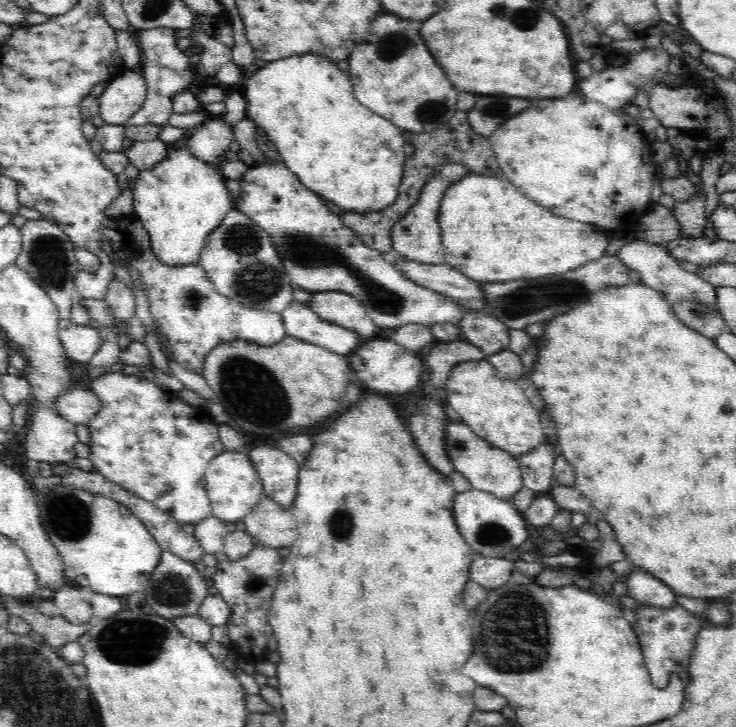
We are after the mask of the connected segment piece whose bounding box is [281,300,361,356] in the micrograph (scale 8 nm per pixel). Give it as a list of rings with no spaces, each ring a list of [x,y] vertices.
[[[296,300],[281,315],[289,336],[345,356],[360,346],[361,337],[356,332],[320,318],[309,306]]]

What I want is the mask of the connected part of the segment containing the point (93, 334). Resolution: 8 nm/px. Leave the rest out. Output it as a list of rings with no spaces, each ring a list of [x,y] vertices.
[[[60,319],[58,328],[64,352],[72,361],[88,363],[103,345],[103,338],[94,328],[94,323],[80,325],[72,319]]]

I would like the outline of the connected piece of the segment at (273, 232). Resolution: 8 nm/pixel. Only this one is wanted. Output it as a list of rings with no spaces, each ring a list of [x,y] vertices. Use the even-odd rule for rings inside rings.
[[[266,159],[263,163],[252,165],[240,180],[240,185],[241,194],[238,201],[234,201],[234,208],[246,214],[256,225],[268,232],[294,287],[311,293],[342,291],[355,296],[362,301],[366,314],[378,326],[388,330],[396,330],[406,324],[423,324],[430,327],[434,324],[460,325],[464,308],[457,305],[452,298],[408,280],[404,273],[392,267],[392,263],[382,259],[382,252],[364,246],[360,237],[344,225],[338,212],[336,214],[330,212],[312,190],[300,184],[299,178],[283,161]]]

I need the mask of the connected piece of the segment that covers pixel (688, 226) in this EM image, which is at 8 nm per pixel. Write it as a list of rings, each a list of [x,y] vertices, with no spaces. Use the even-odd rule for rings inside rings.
[[[696,193],[690,200],[675,201],[674,216],[680,222],[682,237],[702,237],[704,235],[706,197],[704,193]]]

